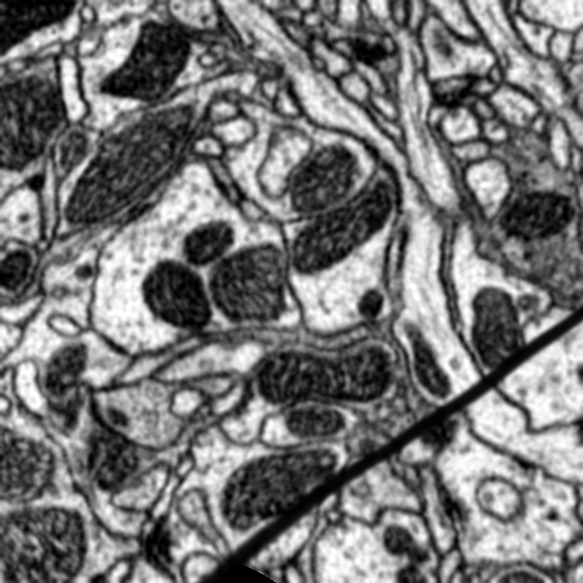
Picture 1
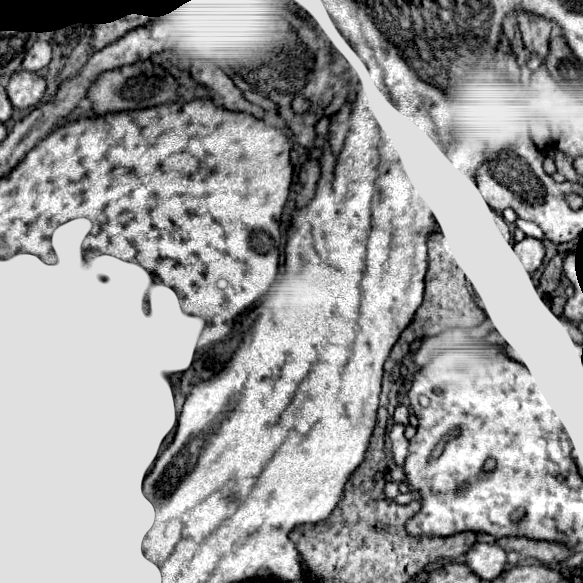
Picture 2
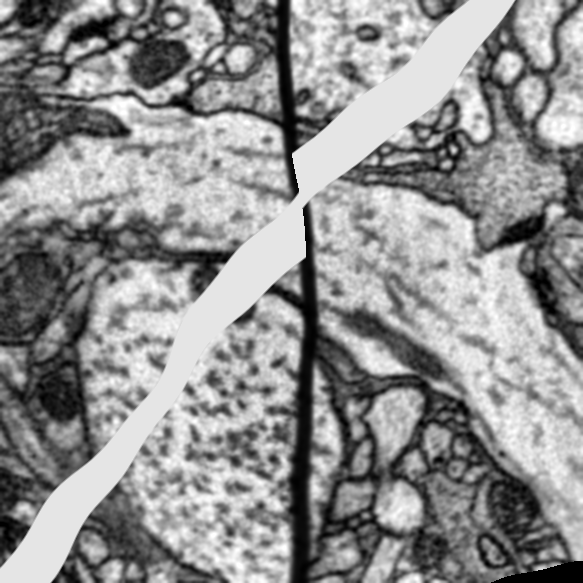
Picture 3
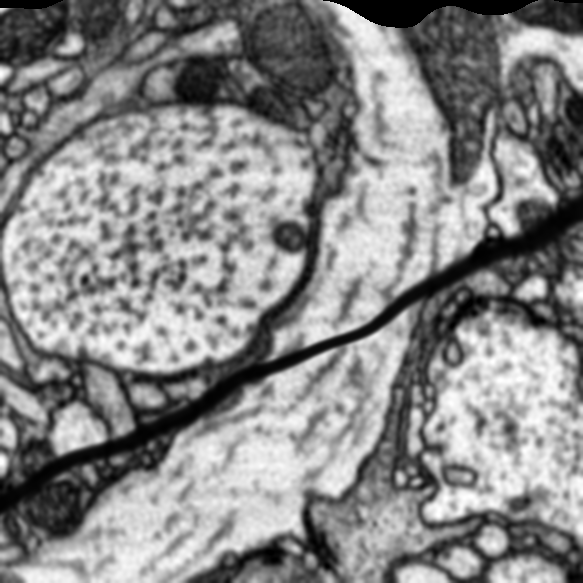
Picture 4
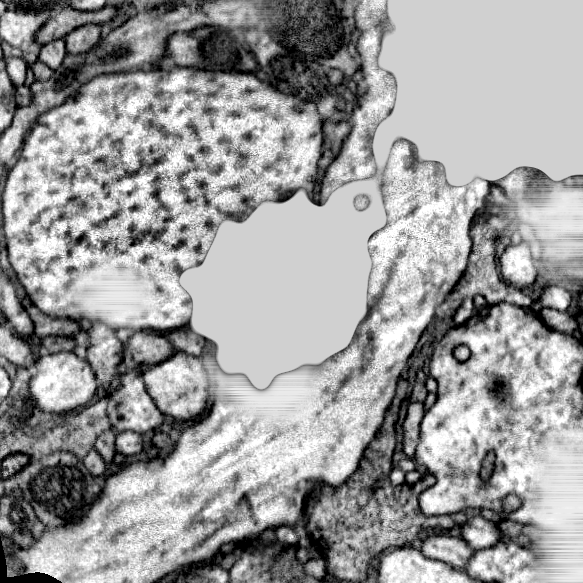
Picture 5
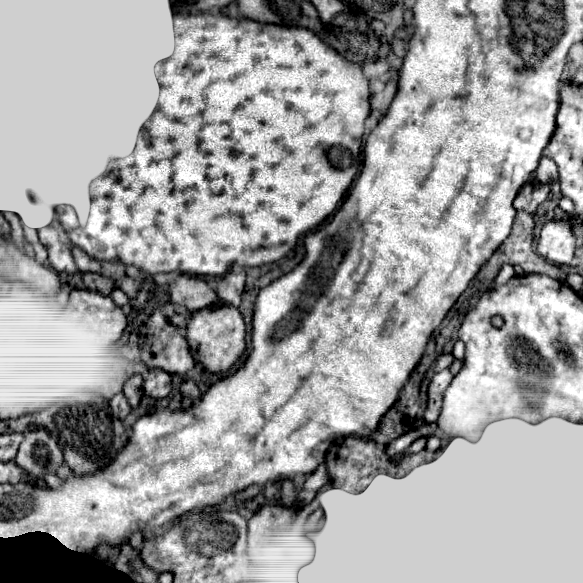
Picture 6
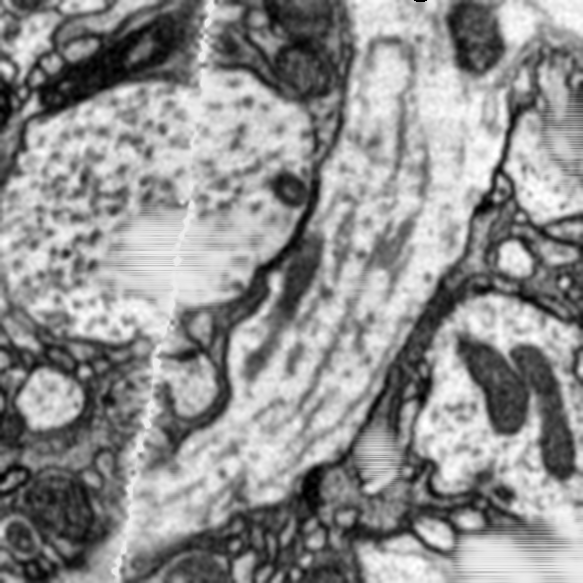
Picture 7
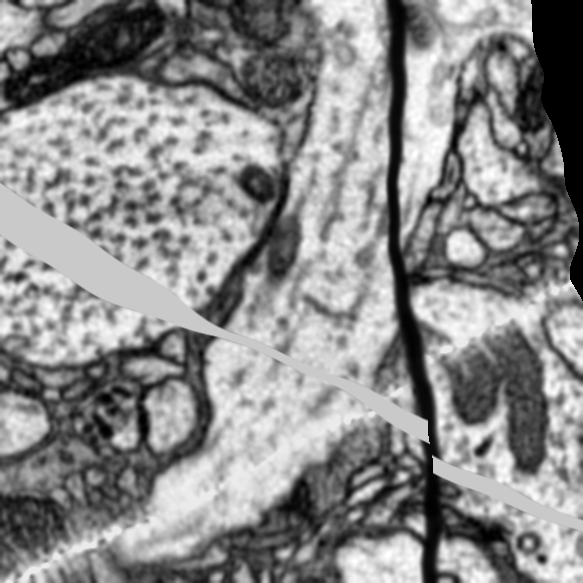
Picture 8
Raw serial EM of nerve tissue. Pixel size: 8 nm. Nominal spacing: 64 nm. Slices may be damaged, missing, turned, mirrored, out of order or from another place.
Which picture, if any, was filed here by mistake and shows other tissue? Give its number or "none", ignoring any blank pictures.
1

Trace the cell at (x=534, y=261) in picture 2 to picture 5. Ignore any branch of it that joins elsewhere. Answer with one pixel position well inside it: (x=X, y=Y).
(x=516, y=264)

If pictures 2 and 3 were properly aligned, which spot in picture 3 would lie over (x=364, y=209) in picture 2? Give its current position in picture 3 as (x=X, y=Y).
(x=160, y=173)

